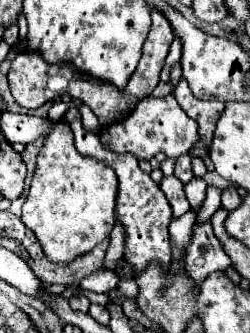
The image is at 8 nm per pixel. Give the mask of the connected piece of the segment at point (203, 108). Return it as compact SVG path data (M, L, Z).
M181 77L175 91L173 91L175 99L179 101L179 105L183 107L183 111L197 121L199 125L199 141L197 145L189 151L189 155L193 157L207 157L209 155L209 147L211 147L211 139L213 139L213 131L215 131L215 123L219 119L219 115L223 113L225 103L223 101L199 101L193 97L193 93L189 91L187 81Z

